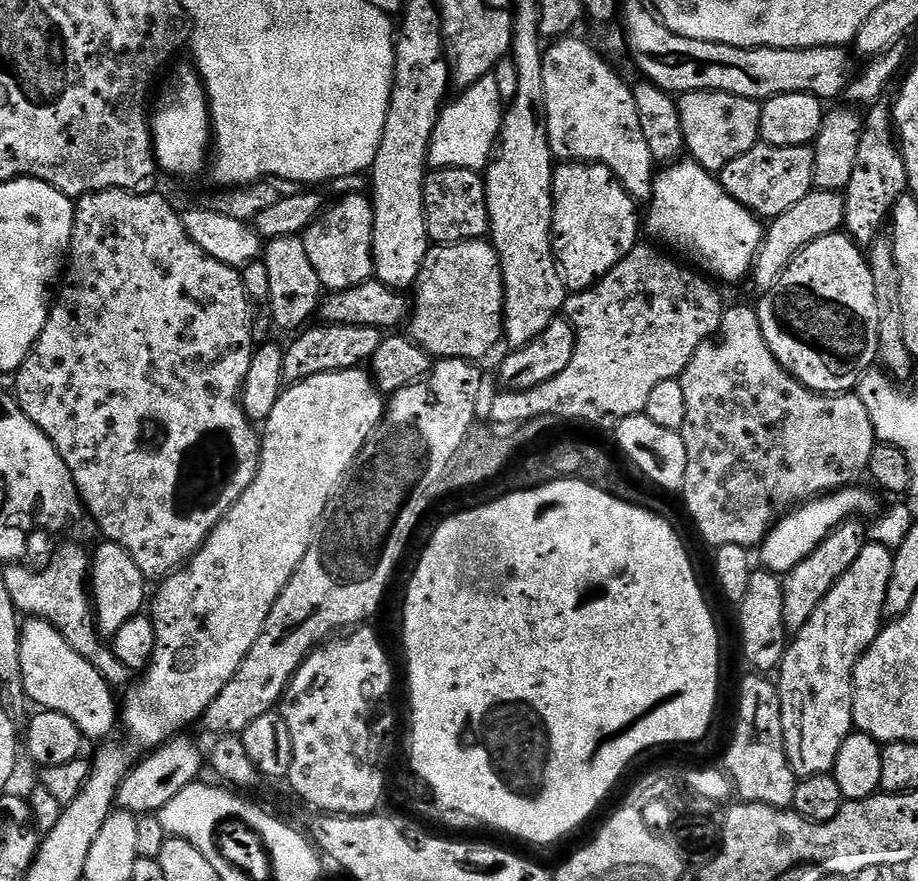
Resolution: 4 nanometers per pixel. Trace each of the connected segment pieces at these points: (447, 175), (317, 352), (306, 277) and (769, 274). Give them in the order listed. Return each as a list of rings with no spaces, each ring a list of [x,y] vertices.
[[[432,168],[424,178],[424,217],[433,245],[485,239],[490,229],[484,176],[465,168]]]
[[[325,323],[324,328],[312,328],[301,331],[292,345],[284,348],[282,370],[288,382],[314,378],[314,374],[341,372],[347,368],[360,368],[372,359],[374,350],[378,350],[382,339],[381,329],[374,326],[346,326],[345,324]]]
[[[283,236],[267,241],[262,248],[262,261],[267,269],[267,277],[270,278],[266,308],[268,312],[272,311],[273,322],[280,328],[303,329],[315,312],[317,315],[322,304],[320,279],[306,254],[303,239],[300,236]]]
[[[814,190],[798,206],[790,206],[786,214],[771,221],[764,233],[764,242],[756,255],[754,277],[760,290],[767,290],[778,282],[778,278],[790,266],[790,262],[810,242],[830,235],[831,232],[841,231],[844,227],[844,197],[840,192]]]

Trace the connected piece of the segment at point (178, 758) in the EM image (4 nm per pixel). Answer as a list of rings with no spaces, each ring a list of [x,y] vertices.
[[[173,738],[167,744],[149,751],[144,761],[133,763],[127,778],[116,795],[119,811],[131,812],[139,818],[149,814],[158,814],[174,794],[178,794],[186,786],[197,783],[201,779],[200,771],[206,768],[206,756],[192,740]]]

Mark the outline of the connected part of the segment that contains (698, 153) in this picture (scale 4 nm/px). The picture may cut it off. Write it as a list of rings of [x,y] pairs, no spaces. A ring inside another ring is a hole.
[[[685,92],[678,103],[687,155],[710,173],[720,173],[760,140],[760,104],[757,101],[725,92]]]

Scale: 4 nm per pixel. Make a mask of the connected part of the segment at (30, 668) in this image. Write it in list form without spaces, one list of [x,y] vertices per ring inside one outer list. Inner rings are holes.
[[[28,618],[21,623],[20,657],[24,693],[37,709],[66,714],[66,718],[78,726],[80,735],[89,741],[103,741],[108,738],[103,736],[118,728],[118,700],[112,697],[113,685],[107,684],[82,654],[70,650],[66,638],[62,638],[50,622]]]

